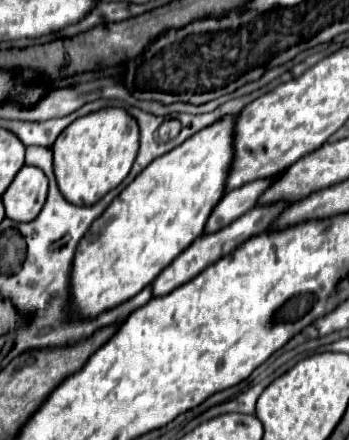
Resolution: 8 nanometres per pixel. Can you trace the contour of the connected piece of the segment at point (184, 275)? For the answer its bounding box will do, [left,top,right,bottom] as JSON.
[151,203,289,297]

